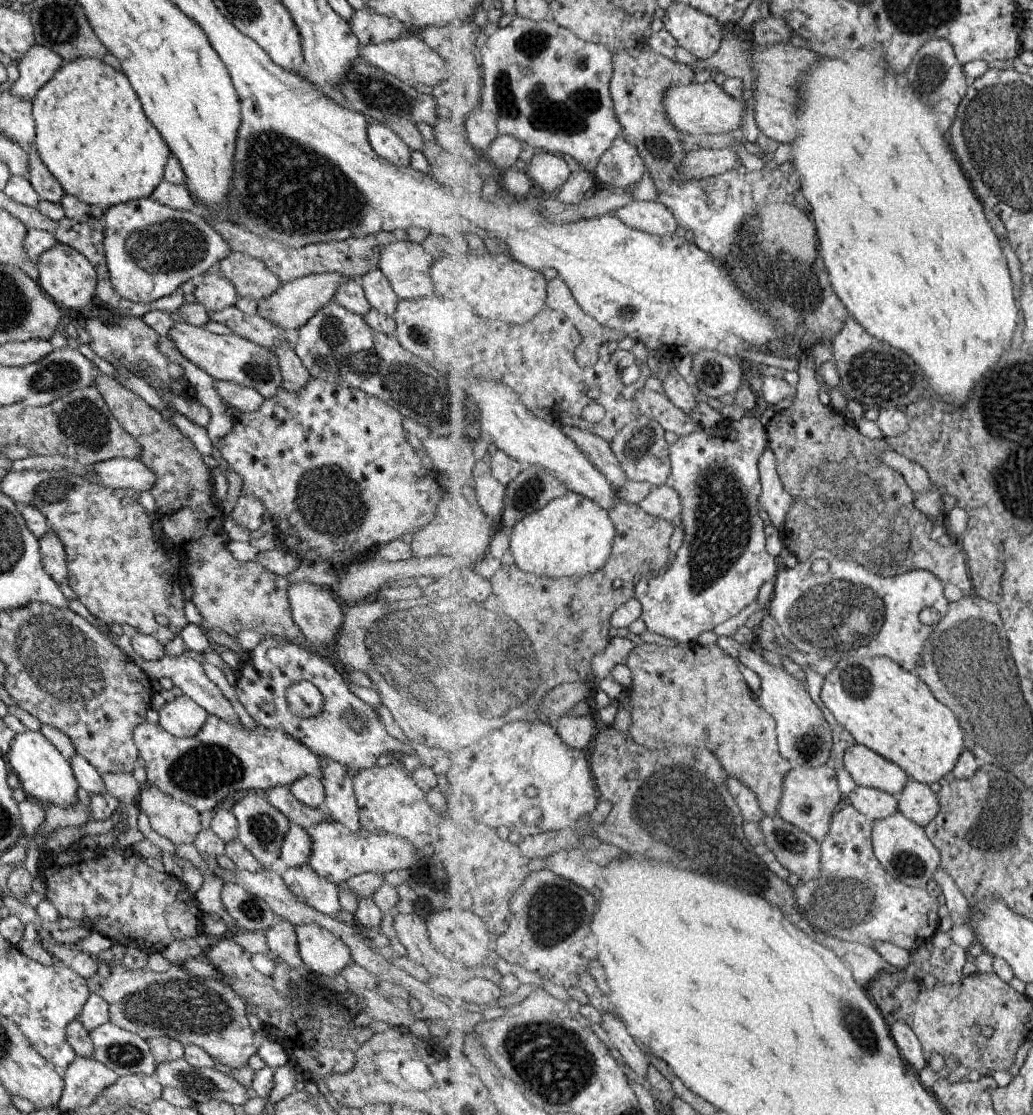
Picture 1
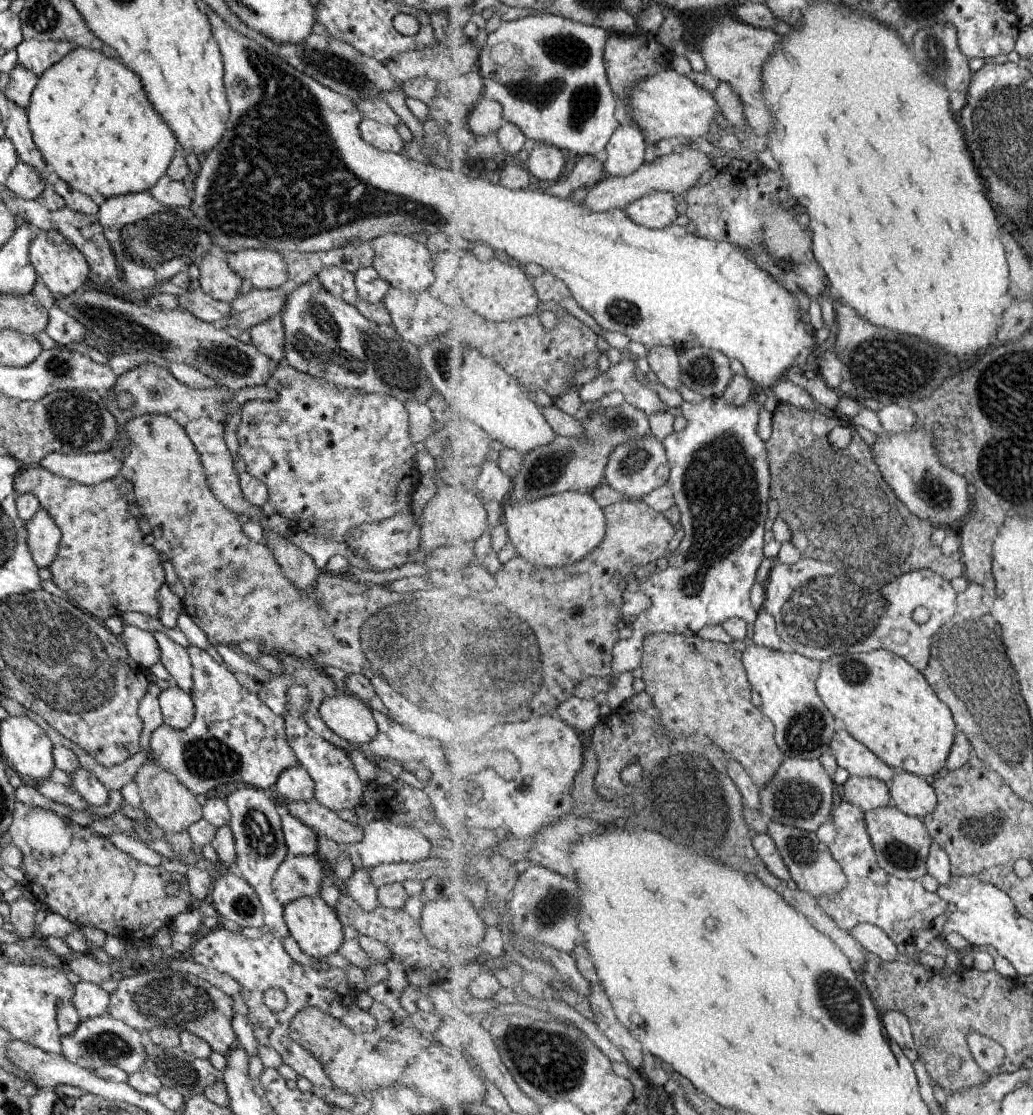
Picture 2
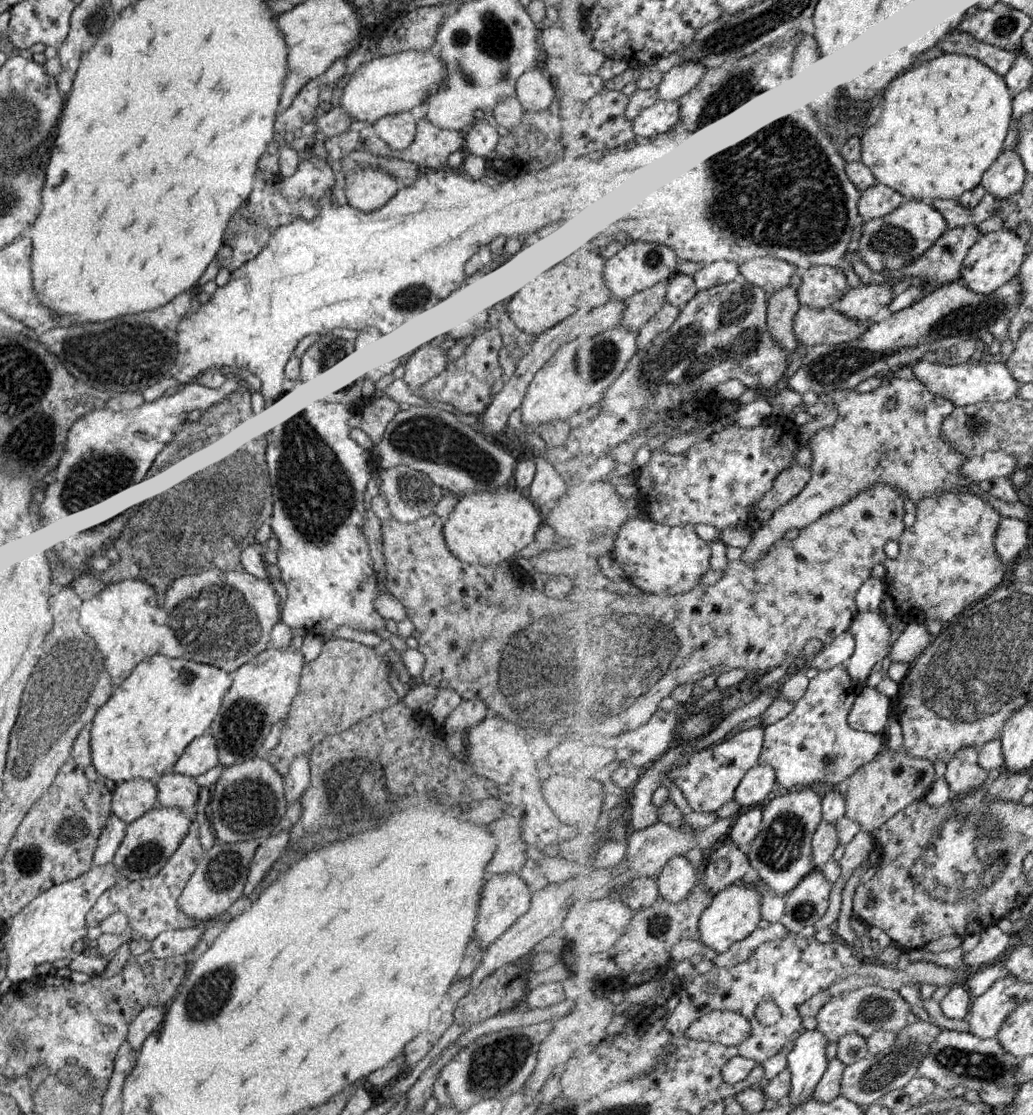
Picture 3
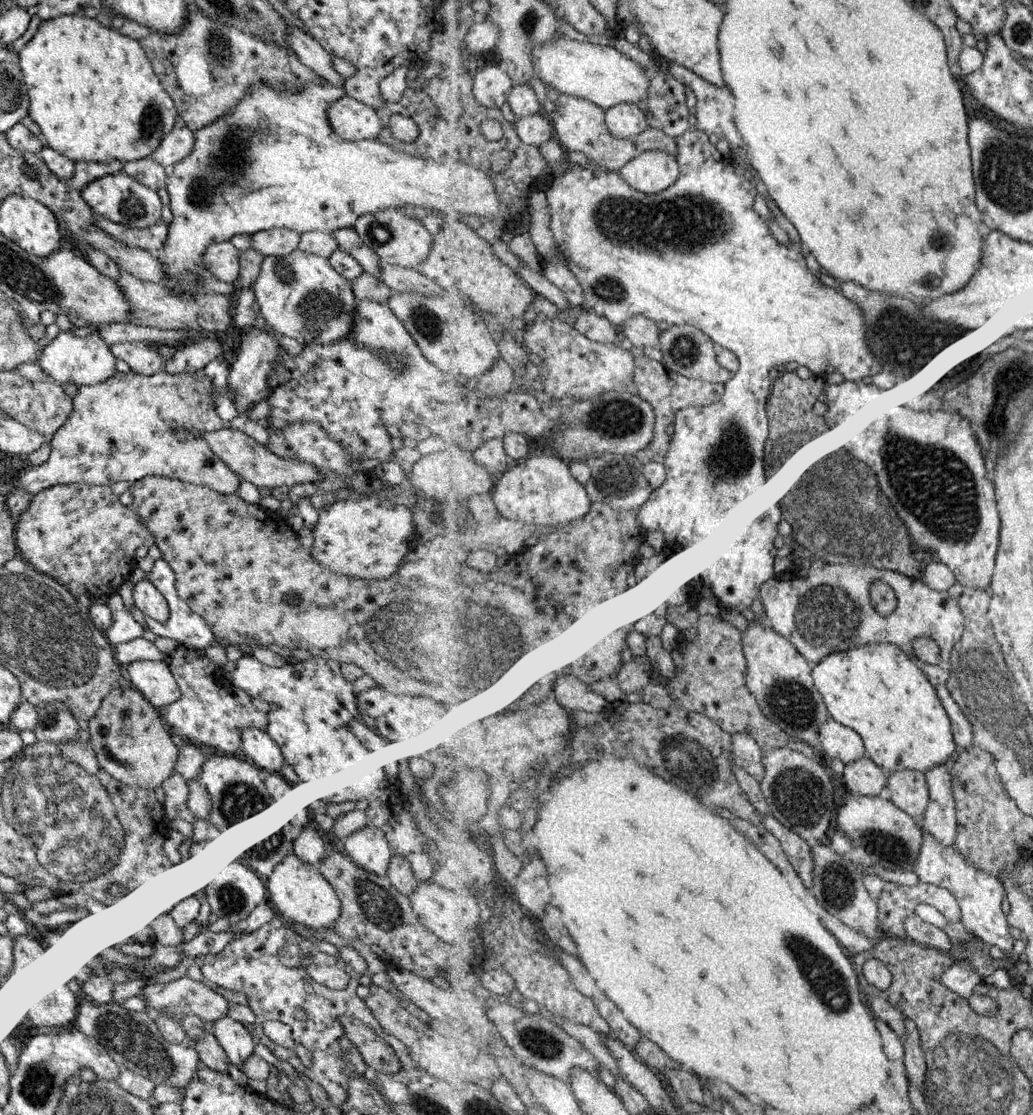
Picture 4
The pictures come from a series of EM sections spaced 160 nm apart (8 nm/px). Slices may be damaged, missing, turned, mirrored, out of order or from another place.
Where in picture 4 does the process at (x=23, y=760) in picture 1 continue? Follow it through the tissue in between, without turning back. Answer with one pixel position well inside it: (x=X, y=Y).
(x=0, y=691)

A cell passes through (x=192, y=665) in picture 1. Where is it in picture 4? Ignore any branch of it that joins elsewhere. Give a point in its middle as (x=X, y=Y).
(x=149, y=602)

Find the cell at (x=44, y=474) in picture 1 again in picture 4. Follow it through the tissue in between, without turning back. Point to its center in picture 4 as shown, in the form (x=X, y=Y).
(x=79, y=534)

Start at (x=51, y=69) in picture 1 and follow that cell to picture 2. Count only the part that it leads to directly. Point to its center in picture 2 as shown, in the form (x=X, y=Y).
(x=36, y=56)

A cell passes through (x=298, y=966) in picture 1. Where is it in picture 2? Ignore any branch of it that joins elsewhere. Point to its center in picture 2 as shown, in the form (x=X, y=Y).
(x=255, y=821)

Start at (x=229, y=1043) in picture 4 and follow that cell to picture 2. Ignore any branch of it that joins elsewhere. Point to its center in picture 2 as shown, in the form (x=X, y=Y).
(x=247, y=1107)

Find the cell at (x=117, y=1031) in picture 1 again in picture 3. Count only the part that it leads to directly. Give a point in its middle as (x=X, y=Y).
(x=956, y=1061)

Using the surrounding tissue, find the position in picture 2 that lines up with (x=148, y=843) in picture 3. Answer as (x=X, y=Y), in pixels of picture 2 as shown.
(x=891, y=831)

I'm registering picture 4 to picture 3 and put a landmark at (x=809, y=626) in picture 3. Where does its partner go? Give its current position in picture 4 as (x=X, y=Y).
(x=222, y=606)

